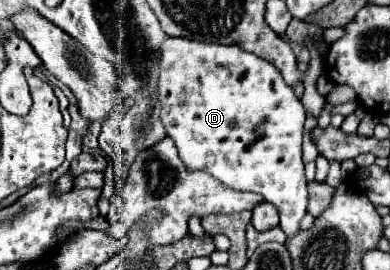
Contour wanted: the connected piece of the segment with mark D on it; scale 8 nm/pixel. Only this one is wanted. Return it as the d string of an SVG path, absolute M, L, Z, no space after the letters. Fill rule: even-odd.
M165 38L159 46L159 100L161 122L173 138L187 170L203 170L233 190L261 194L281 216L287 236L299 232L299 220L307 210L307 180L301 160L301 134L305 108L293 90L283 82L279 70L239 46L197 42L189 38Z

